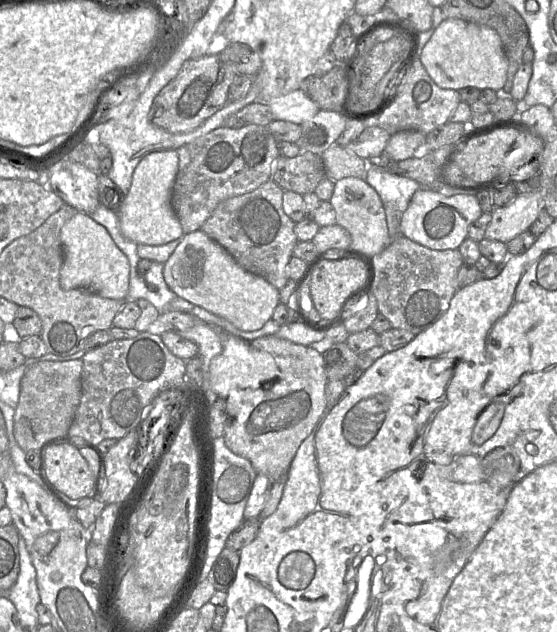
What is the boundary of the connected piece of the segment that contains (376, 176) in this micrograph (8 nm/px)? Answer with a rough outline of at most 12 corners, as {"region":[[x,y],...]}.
{"region":[[369,165],[365,181],[381,198],[392,241],[421,185]]}

